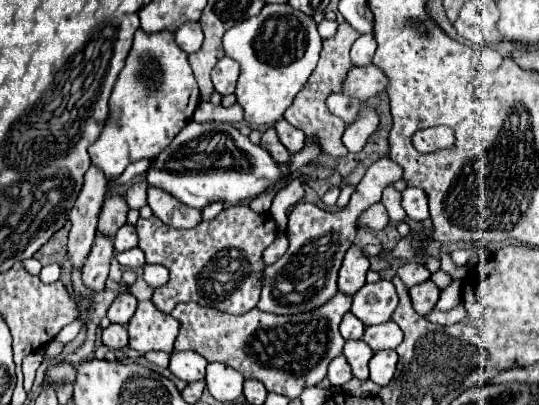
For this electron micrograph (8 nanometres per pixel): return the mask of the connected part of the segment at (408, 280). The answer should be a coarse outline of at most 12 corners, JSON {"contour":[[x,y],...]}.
{"contour":[[406,263],[398,277],[414,287],[430,279],[430,271],[422,263]]}

